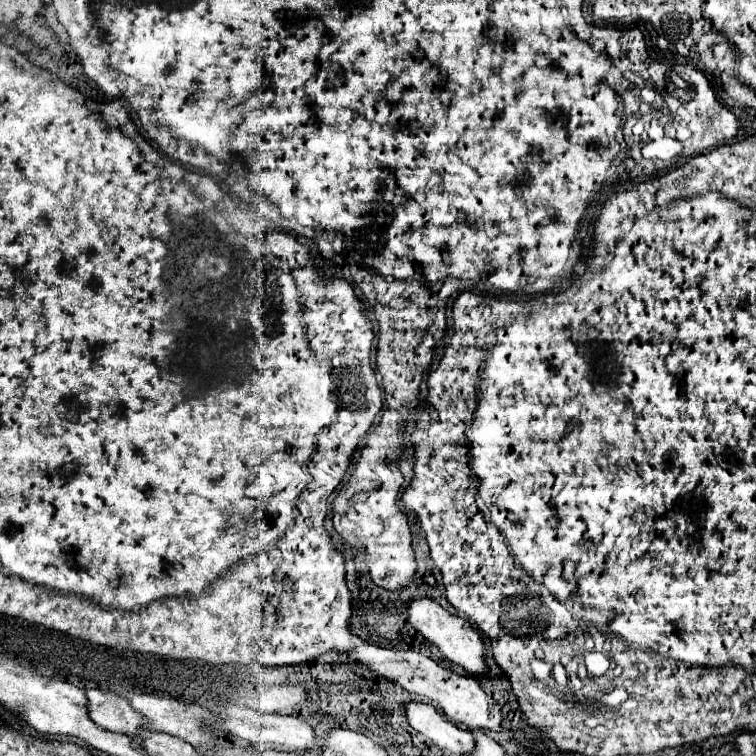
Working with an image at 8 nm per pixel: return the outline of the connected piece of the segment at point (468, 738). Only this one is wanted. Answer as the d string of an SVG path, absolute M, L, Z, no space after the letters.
M409 703L405 707L409 725L429 737L435 745L441 749L453 753L453 755L465 755L473 751L475 739L469 729L461 729L453 725L445 715L437 713L435 707L423 705L423 703Z

